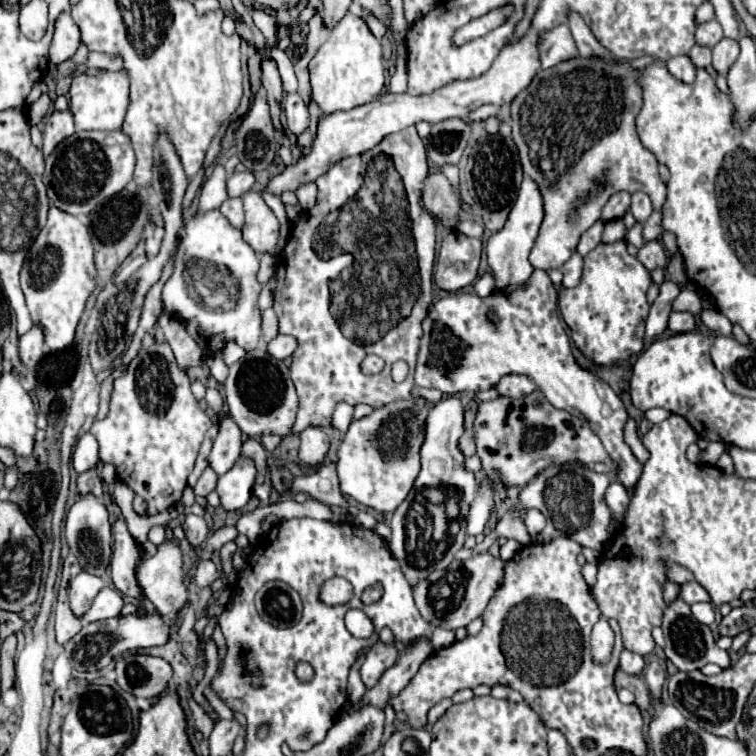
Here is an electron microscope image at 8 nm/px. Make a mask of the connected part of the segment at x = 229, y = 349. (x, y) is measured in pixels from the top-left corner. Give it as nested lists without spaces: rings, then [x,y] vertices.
[[[235,342],[228,343],[223,350],[223,358],[225,363],[230,366],[235,362],[243,359],[245,357],[245,350],[239,348]]]

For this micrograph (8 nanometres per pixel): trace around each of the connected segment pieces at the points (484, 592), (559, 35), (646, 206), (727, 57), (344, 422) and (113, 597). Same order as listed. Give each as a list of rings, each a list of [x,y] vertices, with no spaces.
[[[479,553],[461,563],[453,561],[447,569],[435,571],[431,573],[431,577],[427,577],[427,581],[419,581],[419,585],[413,585],[415,605],[421,617],[433,627],[467,627],[475,617],[481,617],[481,613],[485,611],[489,599],[503,581],[503,569],[505,561],[491,553]]]
[[[565,23],[539,33],[537,49],[539,49],[541,69],[549,69],[561,61],[577,57],[577,53],[579,53],[575,49],[575,41],[571,41],[571,31],[567,29]]]
[[[633,193],[633,195],[631,195],[631,213],[633,213],[633,217],[635,217],[639,223],[647,221],[647,217],[651,215],[651,211],[653,211],[651,199],[649,199],[645,193]]]
[[[721,39],[713,47],[713,69],[719,75],[727,75],[729,67],[735,63],[737,57],[739,57],[739,43],[733,39]]]
[[[339,403],[339,405],[335,407],[331,425],[333,425],[335,429],[339,429],[339,431],[345,431],[351,421],[353,421],[353,407],[351,407],[349,403]]]
[[[103,587],[99,591],[99,595],[95,597],[91,609],[83,615],[83,619],[87,623],[91,621],[101,621],[101,619],[109,619],[109,617],[117,617],[123,609],[125,601],[123,601],[123,595],[113,589],[113,587]]]

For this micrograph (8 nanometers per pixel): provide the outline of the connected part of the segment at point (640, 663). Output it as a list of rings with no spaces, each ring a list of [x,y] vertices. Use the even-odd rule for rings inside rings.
[[[623,651],[621,653],[621,665],[619,665],[625,673],[631,673],[631,675],[639,675],[645,667],[645,659],[633,651]]]

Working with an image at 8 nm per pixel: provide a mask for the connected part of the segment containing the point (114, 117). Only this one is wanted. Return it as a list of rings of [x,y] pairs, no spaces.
[[[99,69],[95,75],[83,73],[73,77],[73,83],[69,89],[69,109],[75,119],[75,129],[117,131],[123,125],[127,107],[129,107],[129,77],[125,69],[117,73]]]

